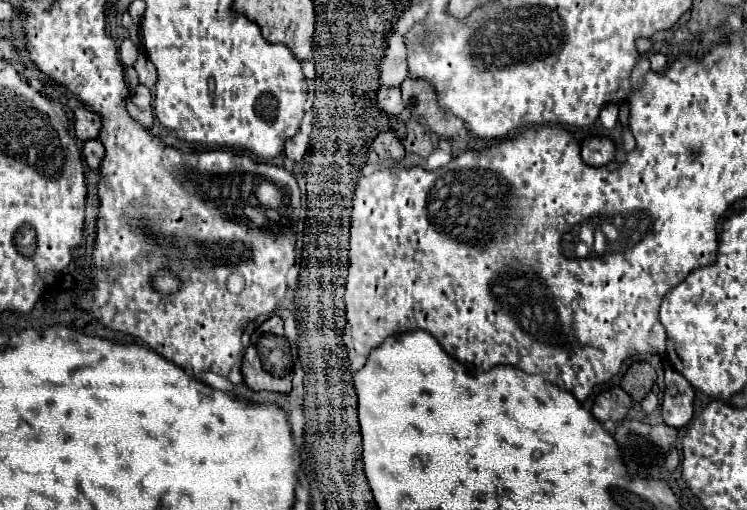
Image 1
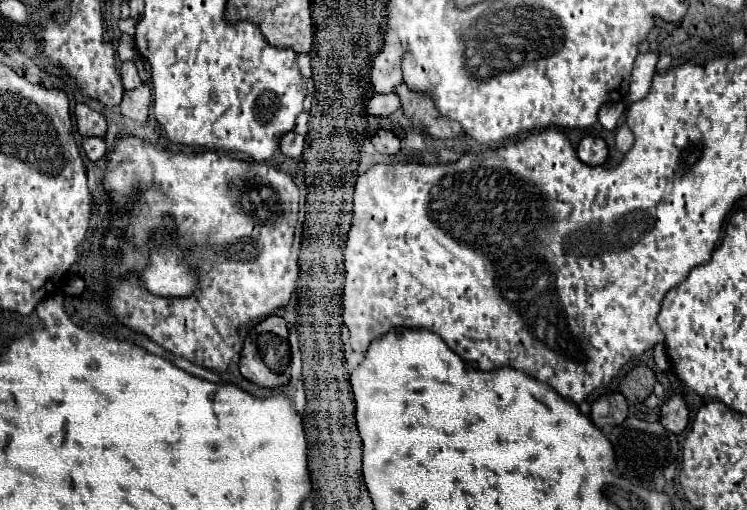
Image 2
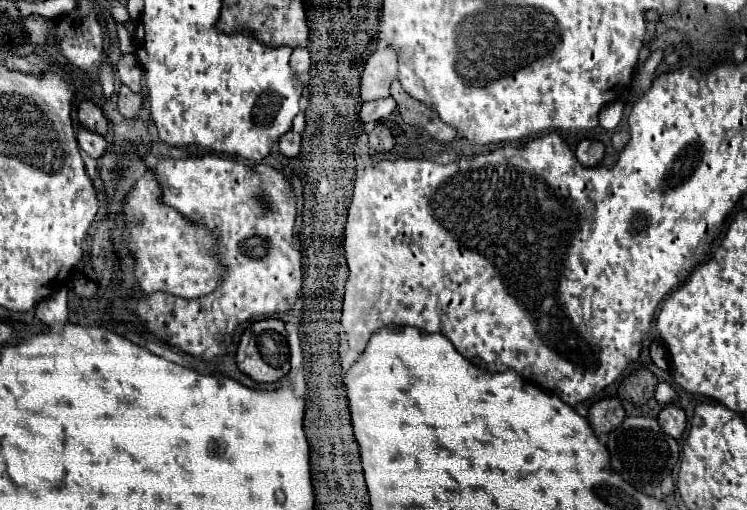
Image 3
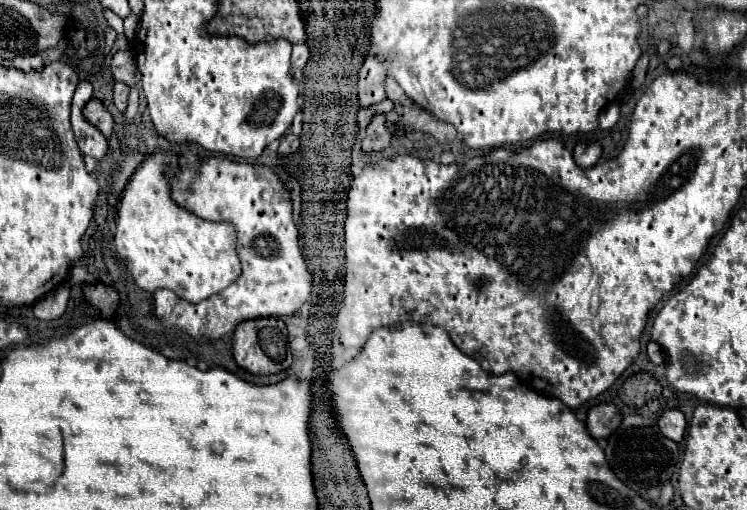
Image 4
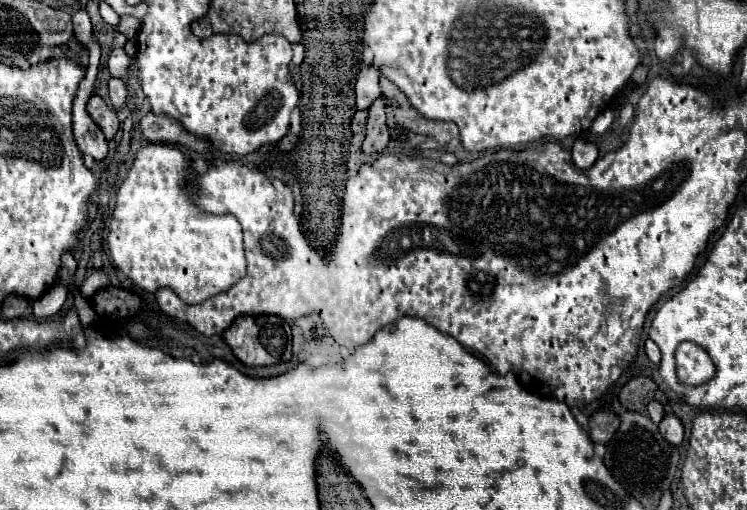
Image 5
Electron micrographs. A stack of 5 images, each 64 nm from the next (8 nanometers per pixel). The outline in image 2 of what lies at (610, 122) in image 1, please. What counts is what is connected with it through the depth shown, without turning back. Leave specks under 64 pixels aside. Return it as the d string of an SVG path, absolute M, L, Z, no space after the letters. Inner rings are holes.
M612 102L612 104L604 104L604 108L600 108L600 116L598 122L606 128L606 130L614 130L618 124L618 118L624 112L624 104L622 102Z

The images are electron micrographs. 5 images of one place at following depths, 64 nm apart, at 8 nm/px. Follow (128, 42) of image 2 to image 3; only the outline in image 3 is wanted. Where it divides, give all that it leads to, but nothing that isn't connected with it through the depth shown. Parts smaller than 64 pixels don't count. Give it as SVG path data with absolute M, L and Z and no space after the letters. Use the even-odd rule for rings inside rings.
M118 24L118 42L120 42L120 52L122 54L132 54L136 50L132 34L122 24Z

